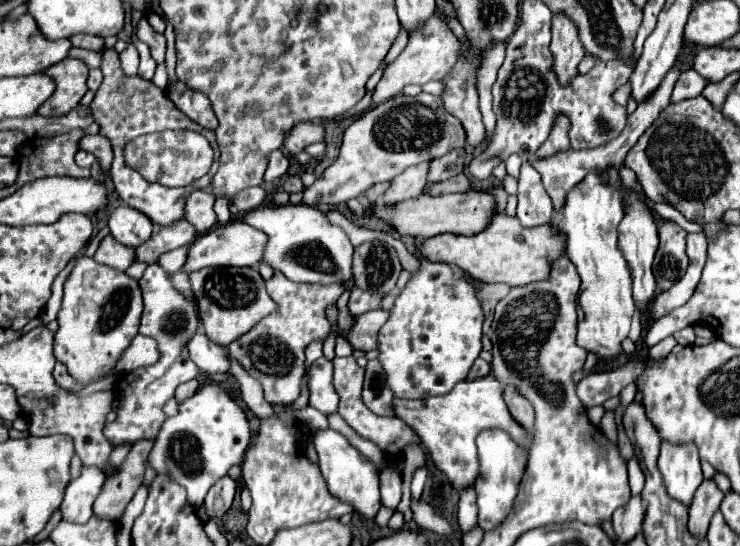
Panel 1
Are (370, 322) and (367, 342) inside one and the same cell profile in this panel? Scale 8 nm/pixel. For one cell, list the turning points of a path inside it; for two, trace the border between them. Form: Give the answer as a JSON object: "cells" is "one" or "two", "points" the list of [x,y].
{"cells":"one","points":[[359,334]]}

